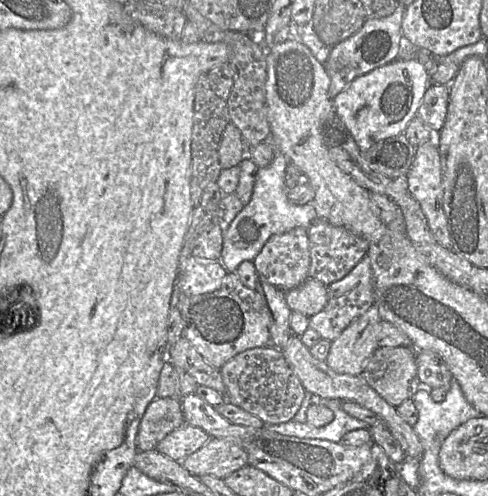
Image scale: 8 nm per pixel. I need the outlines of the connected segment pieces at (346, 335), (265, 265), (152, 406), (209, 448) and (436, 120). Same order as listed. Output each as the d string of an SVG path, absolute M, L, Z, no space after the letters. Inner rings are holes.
M374 304L361 316L355 319L343 332L331 342L331 348L325 360L326 364L338 374L358 376L362 373L365 364L378 347L377 334L380 330L378 308Z
M296 227L283 234L272 235L253 260L258 277L287 292L308 279L311 257L307 228Z
M178 397L156 398L147 407L137 433L139 451L150 451L169 433L185 424L182 404Z
M233 437L210 438L203 447L180 463L198 478L210 475L222 480L249 465L248 455L241 442Z
M430 84L426 90L417 117L435 134L443 128L449 104L449 86Z

